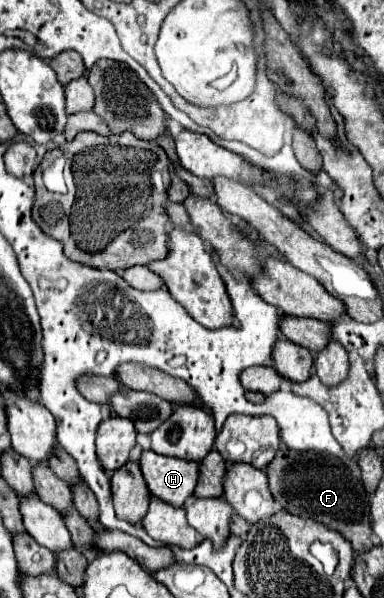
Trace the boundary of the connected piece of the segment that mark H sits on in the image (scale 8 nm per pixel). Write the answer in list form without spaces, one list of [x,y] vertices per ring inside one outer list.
[[[143,451],[139,463],[151,495],[173,507],[183,507],[185,499],[193,495],[199,479],[199,463],[161,457],[155,451]]]

